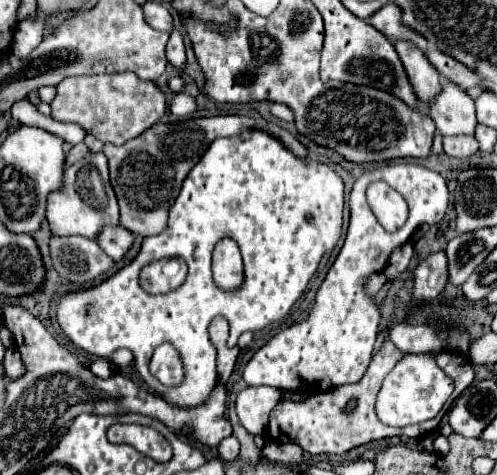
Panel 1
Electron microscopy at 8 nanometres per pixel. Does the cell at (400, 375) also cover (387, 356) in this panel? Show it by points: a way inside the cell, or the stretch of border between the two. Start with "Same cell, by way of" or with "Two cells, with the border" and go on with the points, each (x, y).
Two cells, with the border (406, 353), (406, 356), (392, 369), (392, 371), (384, 379), (382, 387), (378, 393), (378, 397), (376, 399), (376, 407)

